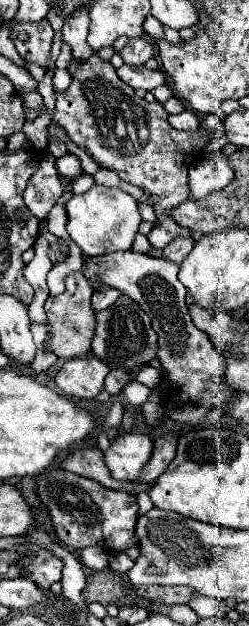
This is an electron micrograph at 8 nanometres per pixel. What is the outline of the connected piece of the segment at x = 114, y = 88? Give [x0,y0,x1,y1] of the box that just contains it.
[51,53,217,249]

